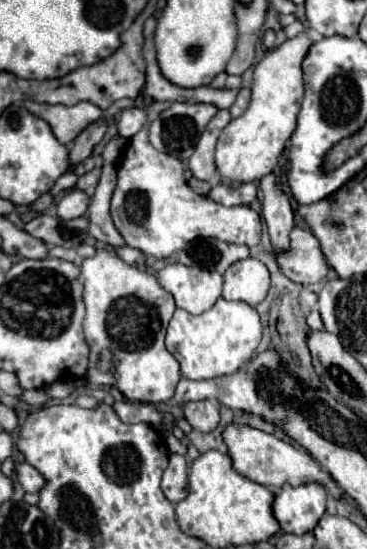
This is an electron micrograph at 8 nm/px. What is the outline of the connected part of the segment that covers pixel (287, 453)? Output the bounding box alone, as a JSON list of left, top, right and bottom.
[223,425,343,499]

